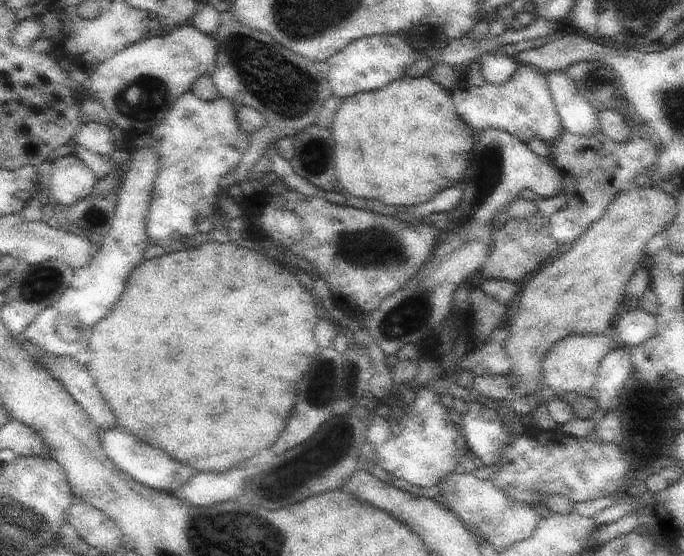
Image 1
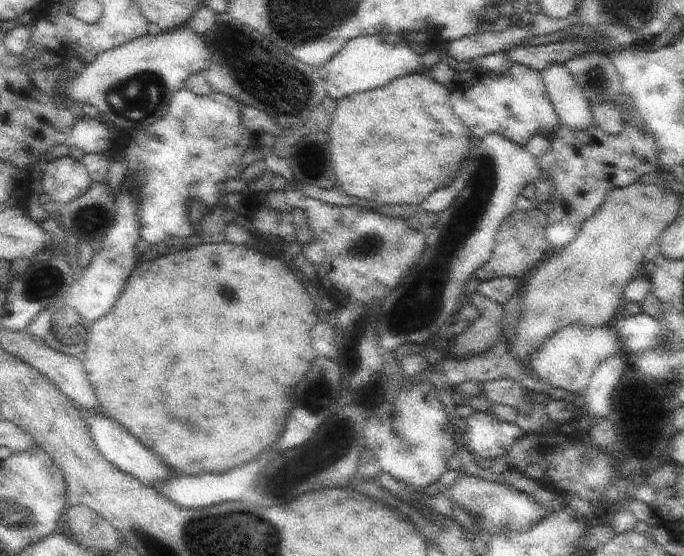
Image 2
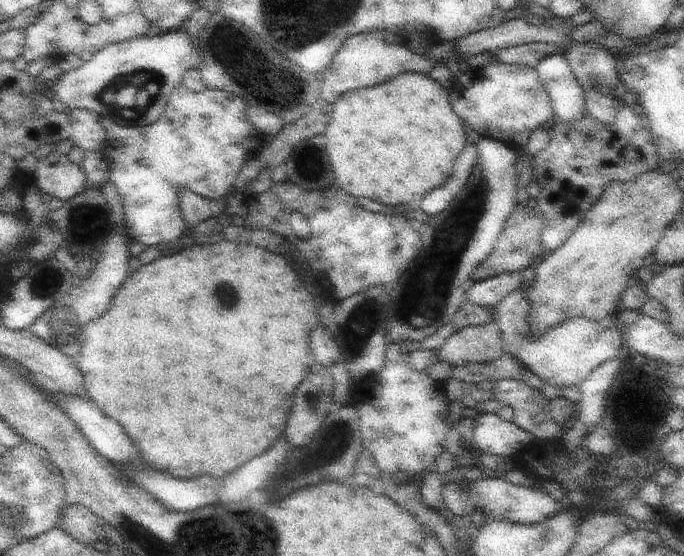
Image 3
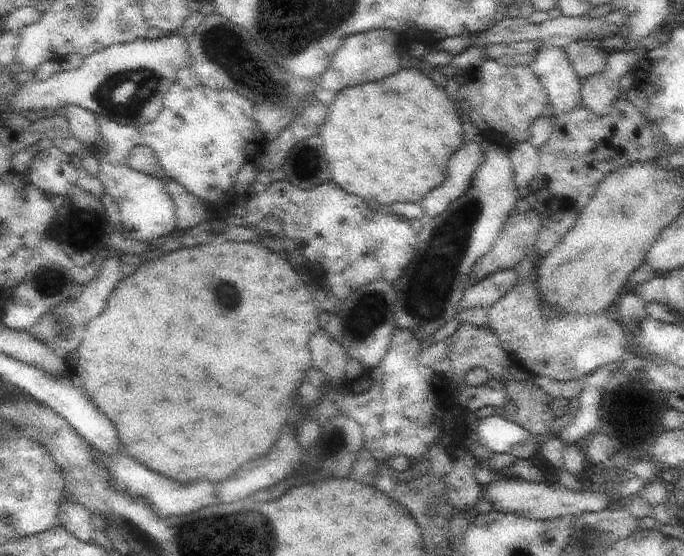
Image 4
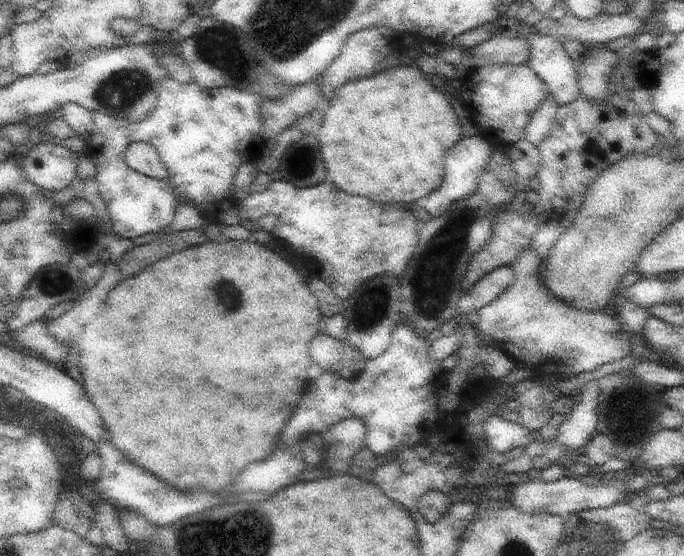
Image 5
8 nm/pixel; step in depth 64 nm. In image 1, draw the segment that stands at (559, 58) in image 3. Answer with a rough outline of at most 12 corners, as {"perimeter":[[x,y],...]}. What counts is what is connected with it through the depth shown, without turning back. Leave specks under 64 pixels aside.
{"perimeter":[[567,72],[544,76],[566,131],[603,133]]}

